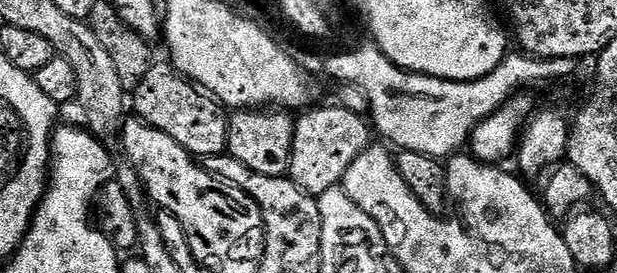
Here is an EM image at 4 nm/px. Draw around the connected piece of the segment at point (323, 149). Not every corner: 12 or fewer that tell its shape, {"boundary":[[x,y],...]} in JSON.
{"boundary":[[315,105],[295,119],[289,177],[318,196],[372,146],[362,115]]}

